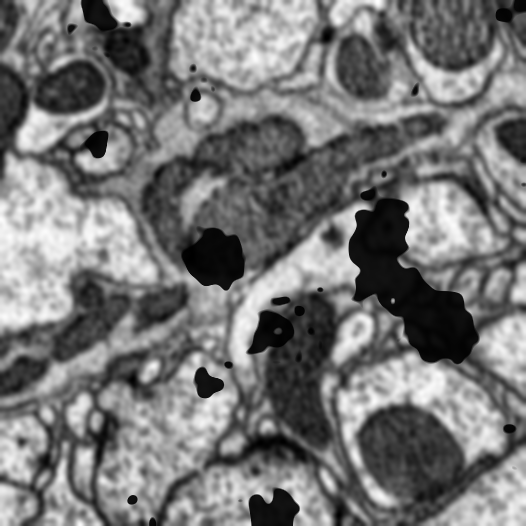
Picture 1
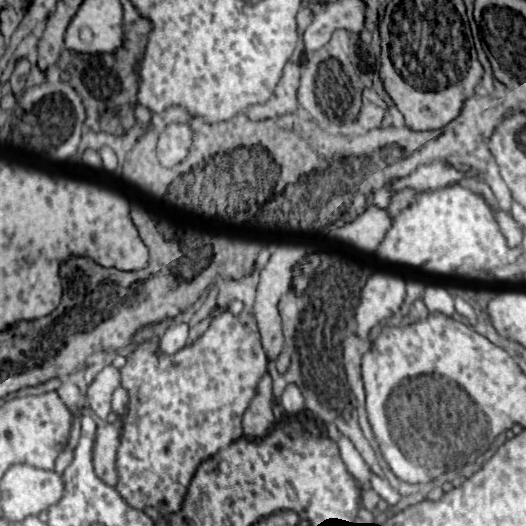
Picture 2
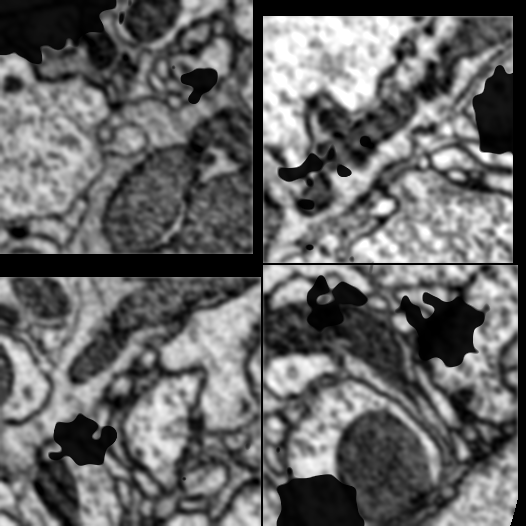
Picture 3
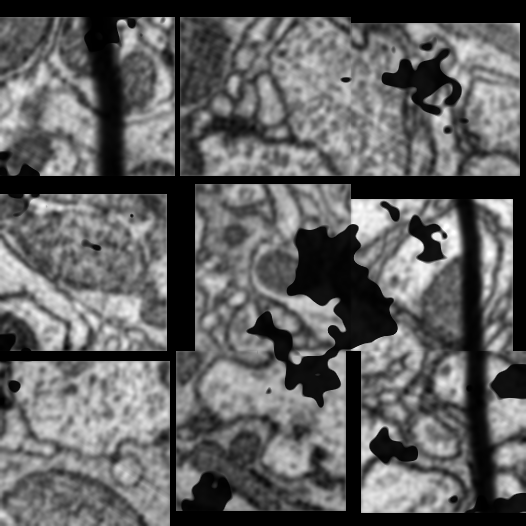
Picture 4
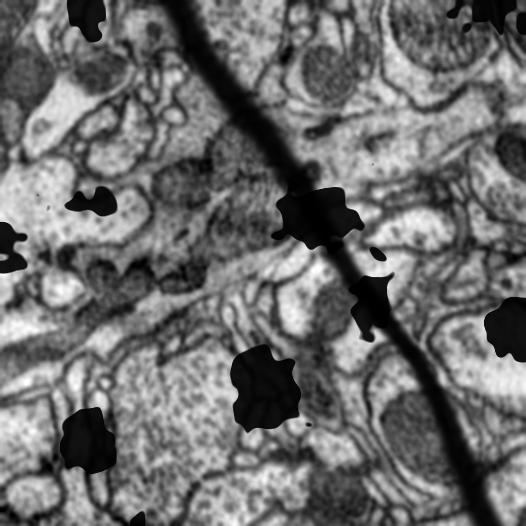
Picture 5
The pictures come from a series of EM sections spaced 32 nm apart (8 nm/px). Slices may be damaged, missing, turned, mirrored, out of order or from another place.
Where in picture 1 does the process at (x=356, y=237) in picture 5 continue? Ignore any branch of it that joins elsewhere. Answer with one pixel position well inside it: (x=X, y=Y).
(x=332, y=258)

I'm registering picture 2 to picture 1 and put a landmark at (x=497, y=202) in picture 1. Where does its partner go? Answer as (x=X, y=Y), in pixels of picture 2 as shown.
(x=510, y=209)

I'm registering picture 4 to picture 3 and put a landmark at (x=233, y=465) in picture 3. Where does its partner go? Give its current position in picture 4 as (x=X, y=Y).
(x=466, y=462)

